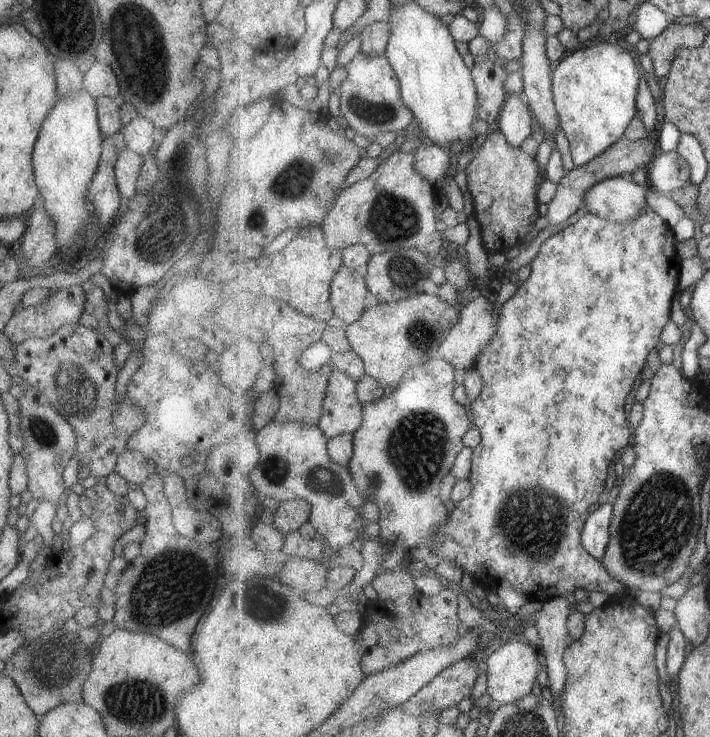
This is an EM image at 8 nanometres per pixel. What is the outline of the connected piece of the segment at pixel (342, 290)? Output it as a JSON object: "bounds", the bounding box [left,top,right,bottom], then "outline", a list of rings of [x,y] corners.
{"bounds":[331,264,374,325],"outline":[[[345,264],[333,280],[331,299],[337,316],[348,325],[362,319],[374,302],[365,272]]]}

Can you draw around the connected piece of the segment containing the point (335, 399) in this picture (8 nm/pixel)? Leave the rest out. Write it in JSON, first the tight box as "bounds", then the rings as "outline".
{"bounds":[320,367,365,438],"outline":[[[335,367],[331,376],[329,391],[325,400],[325,413],[320,422],[323,431],[334,438],[346,433],[355,434],[355,432],[363,425],[365,419],[365,404],[359,397],[359,381],[354,380],[346,372]]]}

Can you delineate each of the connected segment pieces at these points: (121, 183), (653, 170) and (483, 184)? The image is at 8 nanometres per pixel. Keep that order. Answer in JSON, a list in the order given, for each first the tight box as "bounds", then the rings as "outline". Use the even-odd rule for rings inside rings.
[{"bounds":[115,148,143,201],"outline":[[[128,148],[119,151],[118,160],[115,162],[115,175],[118,190],[125,201],[136,196],[137,180],[143,164],[142,155]]]},{"bounds":[648,151,694,195],"outline":[[[680,151],[660,152],[648,171],[653,188],[665,195],[694,183],[692,165]]]},{"bounds":[467,130,546,253],"outline":[[[494,130],[480,138],[473,147],[477,152],[467,166],[468,190],[474,204],[474,212],[483,226],[483,235],[489,253],[506,253],[536,228],[540,220],[540,186],[546,182],[542,166],[536,157],[528,154],[522,146],[511,145],[502,131]]]}]

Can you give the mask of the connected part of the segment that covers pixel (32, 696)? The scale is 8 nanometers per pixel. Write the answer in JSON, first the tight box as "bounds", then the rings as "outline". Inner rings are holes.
{"bounds":[3,628,93,718],"outline":[[[63,628],[48,629],[30,644],[21,646],[12,658],[5,661],[3,673],[18,685],[26,704],[41,718],[59,704],[84,702],[83,684],[93,665],[90,649],[80,641],[76,632],[67,632]]]}

